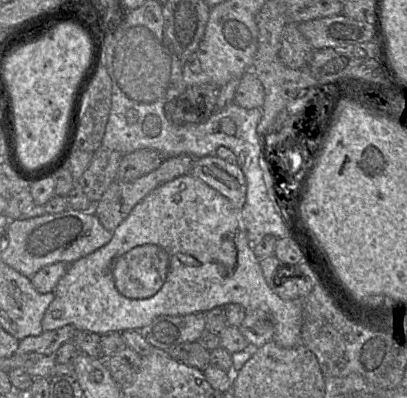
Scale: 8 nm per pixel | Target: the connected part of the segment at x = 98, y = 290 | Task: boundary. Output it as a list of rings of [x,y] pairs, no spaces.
[[[186,174],[164,183],[149,193],[129,213],[127,218],[115,229],[112,240],[93,253],[70,264],[66,274],[60,279],[53,291],[54,300],[47,308],[43,319],[43,331],[52,331],[63,326],[72,326],[77,331],[90,331],[98,335],[109,332],[139,331],[161,315],[181,316],[191,313],[208,312],[215,307],[224,307],[229,303],[242,305],[246,310],[269,310],[275,320],[273,341],[285,348],[302,344],[301,327],[303,316],[303,300],[284,300],[268,285],[260,266],[260,260],[253,251],[247,236],[246,227],[241,218],[241,209],[237,209],[221,193],[207,185],[192,174]]]

